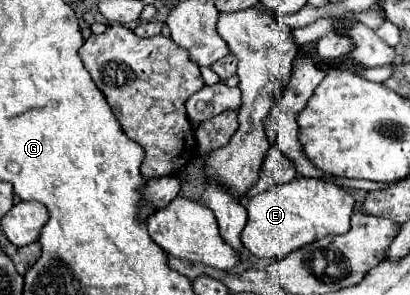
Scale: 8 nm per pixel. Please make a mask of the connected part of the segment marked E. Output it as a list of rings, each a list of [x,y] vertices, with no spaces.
[[[297,176],[291,182],[273,186],[249,200],[249,218],[241,232],[241,242],[255,256],[277,260],[327,234],[347,232],[353,206],[355,200],[341,186],[327,180]]]

